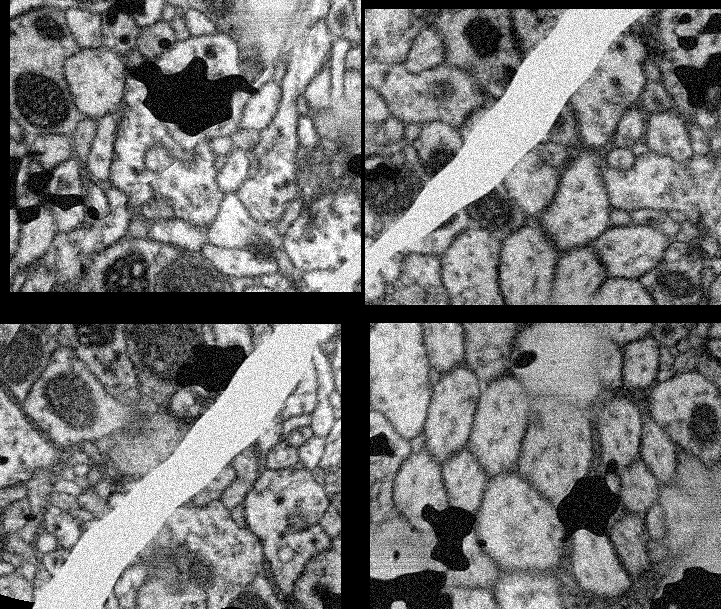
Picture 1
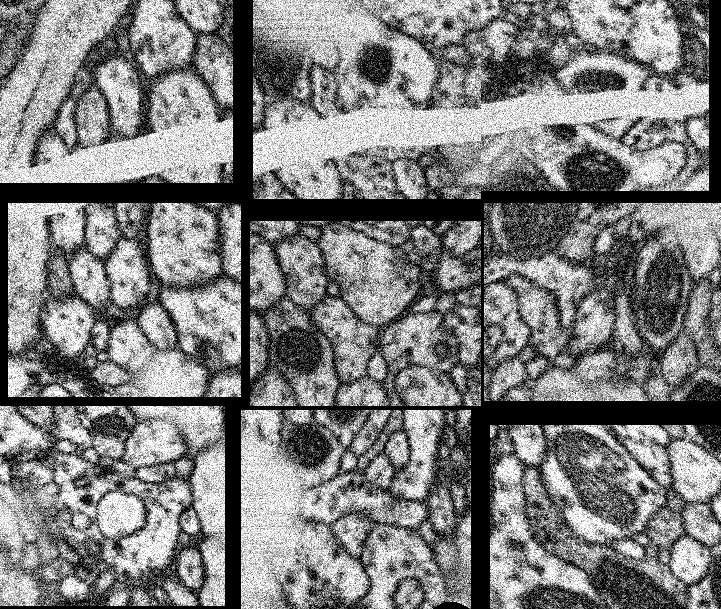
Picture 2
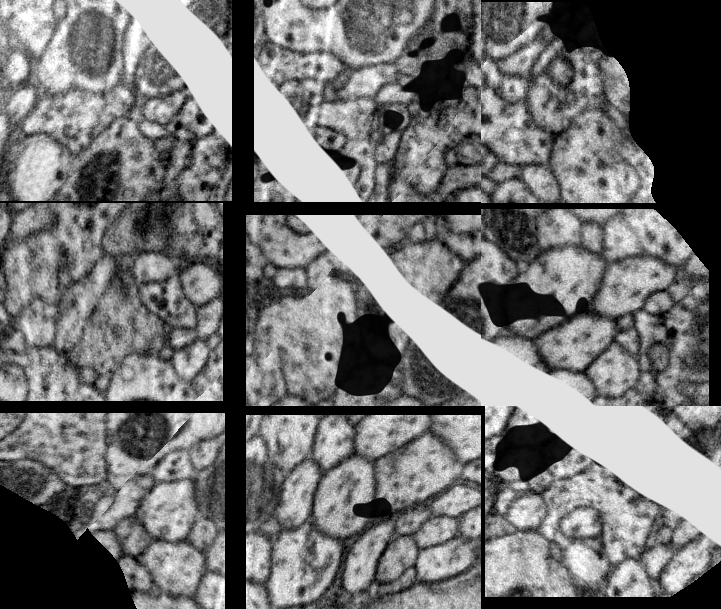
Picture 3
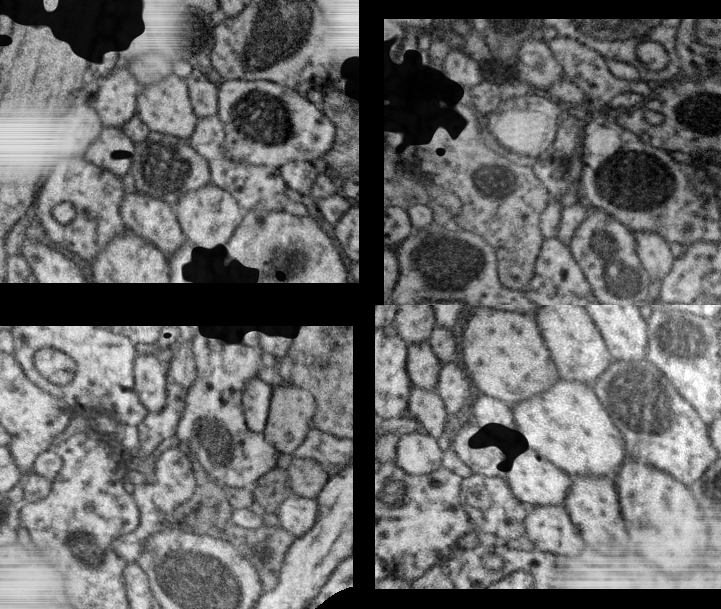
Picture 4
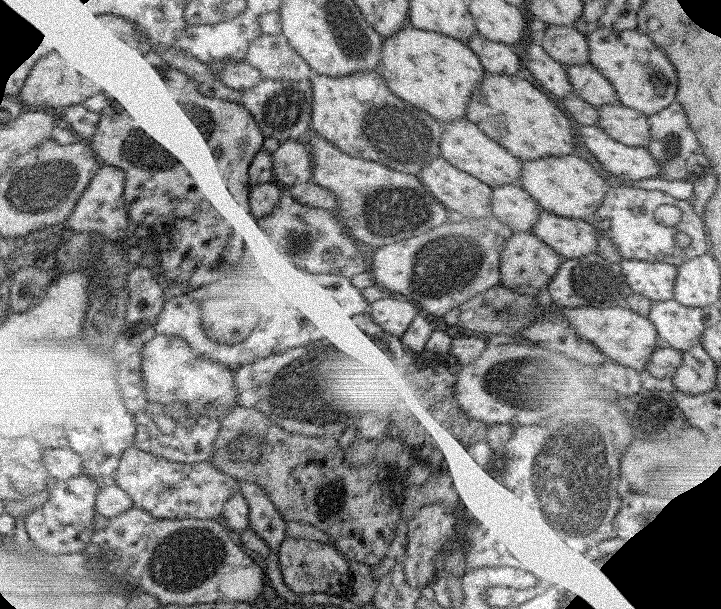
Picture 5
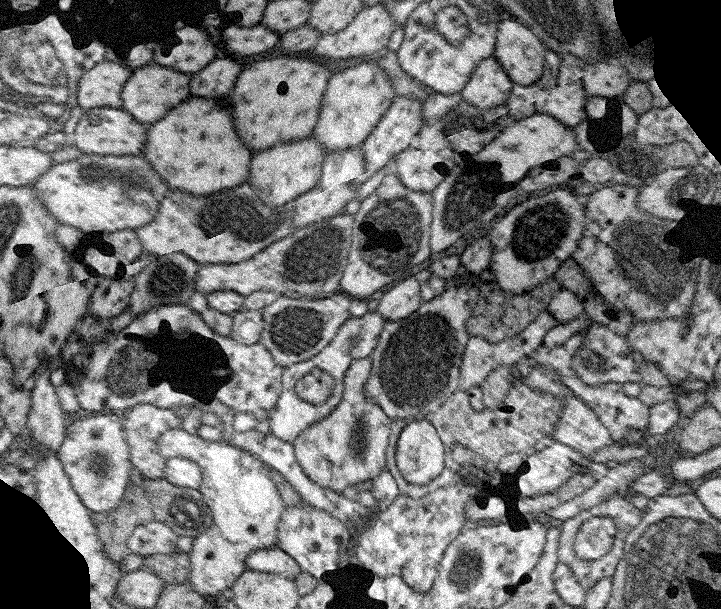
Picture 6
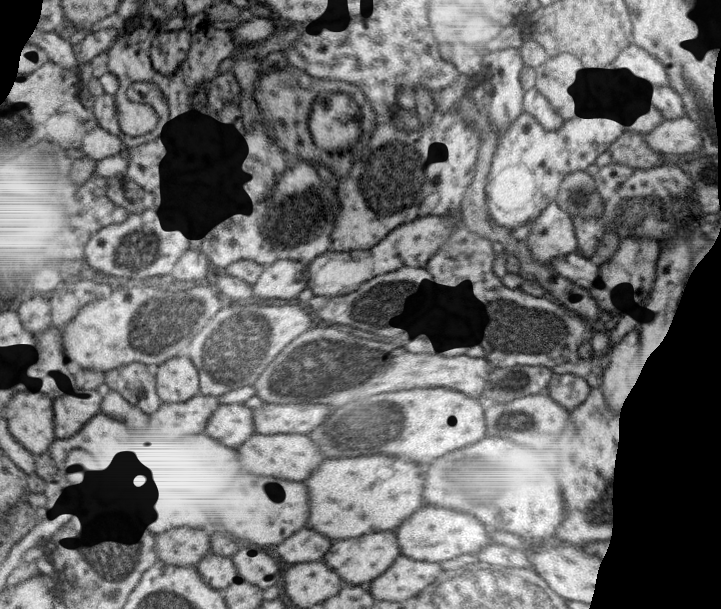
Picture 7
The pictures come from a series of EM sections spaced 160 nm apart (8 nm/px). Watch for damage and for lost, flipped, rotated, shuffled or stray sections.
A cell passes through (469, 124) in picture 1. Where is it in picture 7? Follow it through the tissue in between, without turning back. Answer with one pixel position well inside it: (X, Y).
(537, 420)

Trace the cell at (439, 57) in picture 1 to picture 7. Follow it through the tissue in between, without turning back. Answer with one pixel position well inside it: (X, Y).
(516, 327)

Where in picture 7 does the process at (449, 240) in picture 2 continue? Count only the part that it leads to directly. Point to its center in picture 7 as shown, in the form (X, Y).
(282, 280)

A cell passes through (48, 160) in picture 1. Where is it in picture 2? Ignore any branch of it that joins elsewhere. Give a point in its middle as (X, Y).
(681, 360)

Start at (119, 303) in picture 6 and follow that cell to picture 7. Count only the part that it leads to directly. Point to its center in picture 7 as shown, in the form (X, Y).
(569, 389)

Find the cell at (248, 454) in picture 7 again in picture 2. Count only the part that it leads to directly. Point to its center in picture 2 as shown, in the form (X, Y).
(256, 282)

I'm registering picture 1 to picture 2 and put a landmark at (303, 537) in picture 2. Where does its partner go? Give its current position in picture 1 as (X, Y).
(461, 65)

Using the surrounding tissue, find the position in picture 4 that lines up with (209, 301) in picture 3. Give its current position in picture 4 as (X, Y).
(342, 217)

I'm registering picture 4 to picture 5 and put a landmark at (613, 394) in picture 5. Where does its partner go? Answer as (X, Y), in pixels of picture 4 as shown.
(214, 73)

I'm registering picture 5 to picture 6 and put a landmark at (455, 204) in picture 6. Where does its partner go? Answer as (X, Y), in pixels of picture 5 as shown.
(496, 306)

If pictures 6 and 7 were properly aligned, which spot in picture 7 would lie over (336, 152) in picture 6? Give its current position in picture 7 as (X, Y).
(211, 445)

